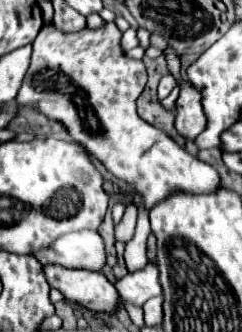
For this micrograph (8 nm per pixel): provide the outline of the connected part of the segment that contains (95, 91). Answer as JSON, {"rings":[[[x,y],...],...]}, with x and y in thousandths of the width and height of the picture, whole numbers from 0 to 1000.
{"rings":[[[450,66],[409,90],[335,90],[318,102],[269,102],[244,90],[219,90],[211,72],[178,78],[136,127],[136,169],[128,199],[103,223],[95,259],[70,283],[70,307],[87,319],[136,313],[153,319],[186,349],[244,361],[277,380],[285,404],[310,428],[326,428],[343,446],[368,452],[401,482],[434,494],[434,506],[492,542],[508,542],[525,560],[541,560],[550,584],[583,596],[583,620],[616,639],[649,608],[674,608],[707,584],[731,578],[781,578],[781,584],[872,584],[897,566],[913,566],[913,530],[905,518],[864,500],[855,488],[831,488],[822,476],[764,458],[715,416],[698,416],[674,392],[632,386],[599,361],[583,361],[558,337],[558,301],[591,277],[607,247],[607,217],[583,181],[533,175],[500,145],[500,90]]]}

